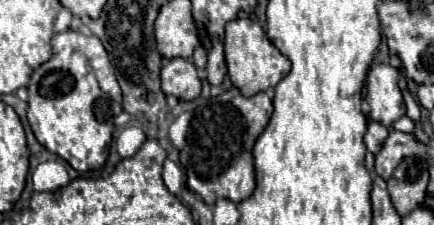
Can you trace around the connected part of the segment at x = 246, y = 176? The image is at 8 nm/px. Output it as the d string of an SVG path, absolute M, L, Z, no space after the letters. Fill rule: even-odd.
M236 88L210 98L208 104L198 110L190 122L186 146L180 150L180 164L186 170L186 186L200 194L202 200L212 206L218 198L242 202L254 192L254 158L252 146L266 128L272 116L272 100L260 92L244 98Z

